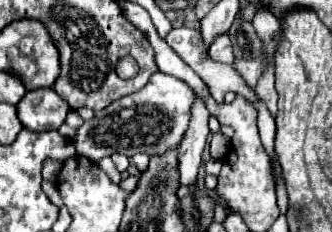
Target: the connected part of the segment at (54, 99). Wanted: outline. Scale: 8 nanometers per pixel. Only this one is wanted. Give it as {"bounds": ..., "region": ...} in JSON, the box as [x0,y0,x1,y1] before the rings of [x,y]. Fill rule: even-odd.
{"bounds":[17,89,69,131],"region":[[[53,89],[27,91],[17,105],[19,121],[31,131],[53,131],[65,123],[69,113],[67,101],[63,101]]]}

